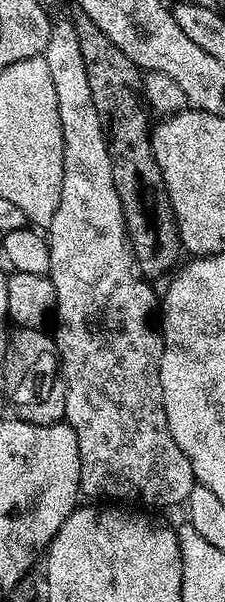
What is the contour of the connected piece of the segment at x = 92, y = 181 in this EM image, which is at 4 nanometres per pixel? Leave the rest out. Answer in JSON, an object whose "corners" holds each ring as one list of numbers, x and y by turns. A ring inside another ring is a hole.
{"corners":[[56,18,51,25,51,32,49,33,49,45,43,51,43,59,49,65,49,73,53,76,53,90,57,92,57,113,59,114,59,120,61,121,61,137,63,138,63,188,61,189,61,201,59,202,59,208,57,213,53,213,49,224,49,234,47,235,47,244,49,245,49,277,53,281,53,289,55,290,55,310,53,312,54,322,59,322,56,325,55,331,53,330,53,338,55,341,55,349,59,357,59,366,61,368,61,374,63,376,64,383,67,384,67,392,65,393,65,421,68,425,74,429,77,433,77,449,79,450,79,456,81,457,81,477,79,478,79,490,84,496,87,495,88,500,91,501,118,501,123,505,138,505,143,509,151,509,147,507,175,507,178,505,186,504,187,498,191,496,191,490,197,486,195,481,195,474,193,473,193,465,189,461,189,457,185,457,185,453,181,453,181,449,177,445,177,441,173,441,173,433,169,433,169,421,165,417,165,405,163,404,163,398,161,397,161,377,159,376,159,370,161,369,161,357,163,356,163,337,160,328,151,320,151,314,156,314,157,311,157,291,155,291,150,282,144,280,143,276,139,274,137,270,137,264,135,262,135,257,131,253,131,245,127,238,127,222,123,216,123,210,121,209,121,197,117,197,117,189,113,185,113,165,111,164,111,154,107,148,107,134,103,131,103,122,101,117,97,113,97,105,93,105,93,89,89,89,89,73,85,73,85,57,81,57,81,39,77,37,77,29,75,28,74,22,70,18,68,19,58,19]]}

